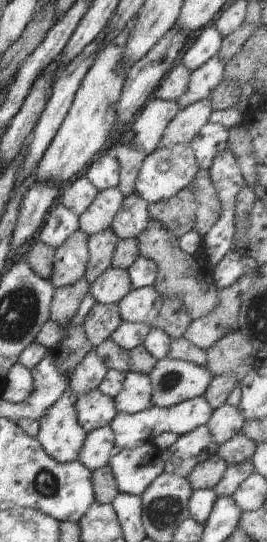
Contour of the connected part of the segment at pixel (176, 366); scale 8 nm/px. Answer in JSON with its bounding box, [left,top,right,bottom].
[148,357,214,407]

